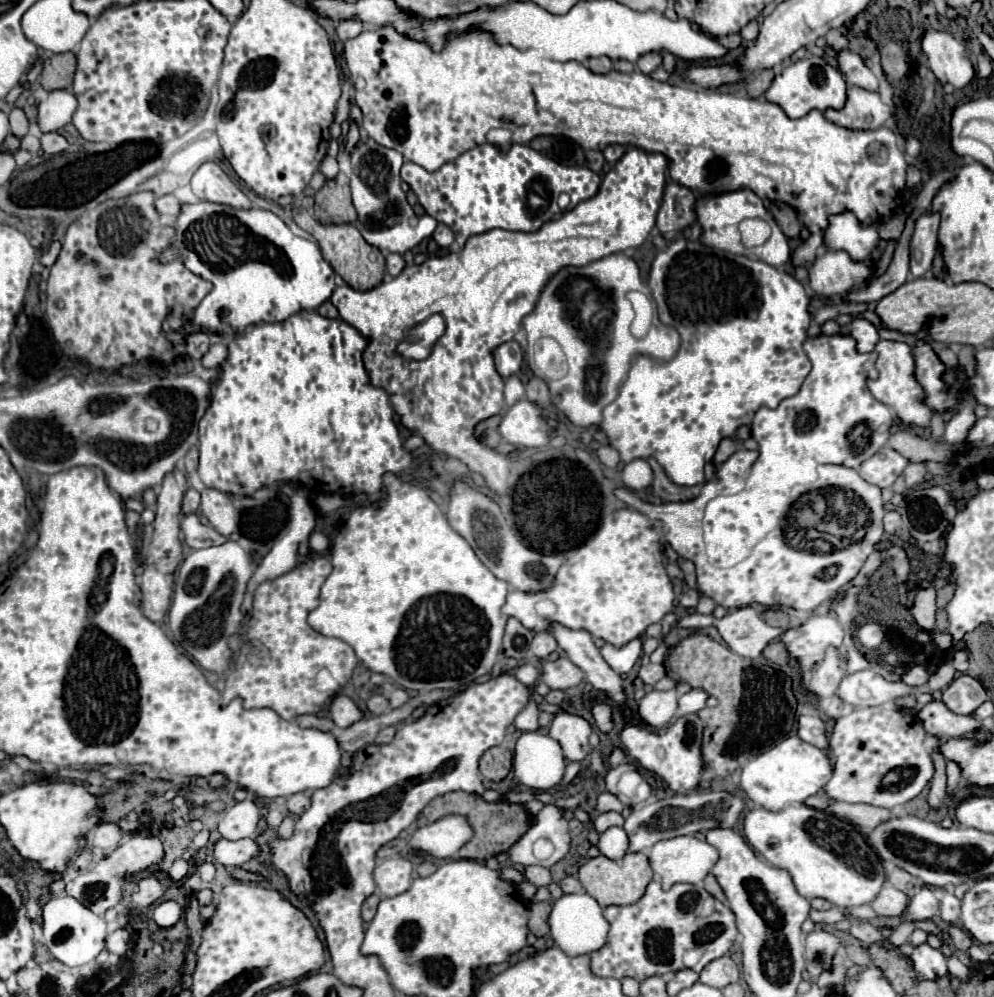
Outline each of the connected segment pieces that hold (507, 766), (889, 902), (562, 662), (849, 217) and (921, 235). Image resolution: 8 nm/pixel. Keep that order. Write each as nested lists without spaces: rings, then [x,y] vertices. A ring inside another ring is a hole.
[[[500,747],[488,749],[480,759],[480,773],[490,781],[502,781],[512,771],[512,753]]]
[[[884,885],[882,891],[878,893],[878,897],[876,897],[870,905],[872,905],[872,909],[874,909],[878,915],[894,917],[894,915],[902,915],[902,913],[906,911],[906,903],[908,903],[906,893],[898,891],[898,889],[892,887],[892,885]]]
[[[558,657],[552,661],[544,661],[540,679],[550,687],[550,689],[570,689],[576,687],[582,679],[584,673],[568,659],[568,657]]]
[[[842,213],[830,217],[824,239],[828,249],[842,249],[850,253],[850,257],[860,261],[862,257],[870,257],[870,253],[878,245],[878,229],[876,225],[860,227],[852,213]]]
[[[926,211],[916,219],[916,227],[910,241],[910,273],[922,277],[932,269],[932,259],[936,255],[940,215]]]

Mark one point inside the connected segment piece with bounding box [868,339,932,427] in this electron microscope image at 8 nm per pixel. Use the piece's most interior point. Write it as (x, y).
(895, 386)

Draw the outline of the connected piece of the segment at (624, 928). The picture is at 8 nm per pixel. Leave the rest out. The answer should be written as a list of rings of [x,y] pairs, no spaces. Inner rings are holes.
[[[652,881],[640,901],[626,907],[610,905],[604,909],[604,919],[610,923],[608,941],[604,947],[590,953],[590,967],[594,975],[614,977],[614,979],[632,977],[636,981],[642,981],[652,975],[672,975],[680,969],[694,969],[696,973],[700,973],[708,963],[712,963],[718,957],[724,957],[730,951],[738,933],[734,923],[734,913],[730,913],[730,909],[718,899],[714,899],[702,885],[690,885],[690,883],[678,883],[672,889],[664,891],[658,881]],[[694,951],[700,955],[698,963],[684,965],[684,955],[688,961]]]

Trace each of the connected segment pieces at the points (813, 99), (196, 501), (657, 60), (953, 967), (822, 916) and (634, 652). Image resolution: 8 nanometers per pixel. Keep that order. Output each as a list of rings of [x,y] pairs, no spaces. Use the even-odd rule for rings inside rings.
[[[806,57],[786,65],[782,73],[774,77],[770,89],[766,91],[766,99],[780,105],[790,119],[800,119],[812,109],[842,109],[842,105],[846,103],[846,81],[842,79],[842,73],[826,63],[822,57]]]
[[[188,489],[186,495],[184,495],[184,503],[182,503],[182,513],[184,515],[190,515],[190,513],[196,513],[200,505],[200,493],[194,491],[194,489]]]
[[[652,51],[652,53],[646,53],[646,55],[642,55],[640,59],[638,59],[638,69],[642,71],[642,73],[650,73],[650,71],[654,71],[658,65],[662,65],[662,53],[660,51]]]
[[[950,955],[950,957],[948,957],[948,971],[950,971],[954,977],[958,977],[960,981],[968,981],[968,979],[972,977],[970,967],[968,967],[964,961],[960,961],[956,955]]]
[[[832,907],[832,909],[828,909],[828,911],[816,911],[816,909],[812,909],[810,911],[810,919],[814,921],[814,923],[838,923],[838,921],[842,921],[846,915],[844,915],[844,911],[840,909],[840,907]]]
[[[634,639],[630,641],[630,645],[622,647],[622,649],[614,649],[610,643],[606,643],[602,647],[602,657],[604,661],[618,673],[618,675],[624,675],[624,673],[630,673],[630,669],[636,665],[636,661],[640,659],[642,655],[642,641],[640,639]]]

